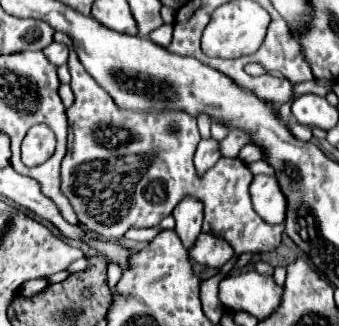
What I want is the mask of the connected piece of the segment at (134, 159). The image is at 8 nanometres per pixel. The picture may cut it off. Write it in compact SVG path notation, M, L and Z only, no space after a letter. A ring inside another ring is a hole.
M56 32L54 40L64 42L70 50L68 66L72 74L72 92L76 96L74 104L68 108L68 124L72 132L72 144L62 162L62 194L72 202L76 210L78 222L92 234L116 240L122 238L130 228L150 228L158 226L164 216L168 216L180 202L180 198L196 198L204 204L204 226L202 230L224 238L236 254L246 252L270 252L278 248L284 234L284 224L268 224L264 222L252 206L252 196L248 194L248 186L252 184L252 172L240 158L220 158L204 176L196 174L194 168L194 152L200 142L200 132L196 126L196 118L184 114L184 110L172 110L168 114L152 114L152 112L132 112L120 110L110 94L84 70L78 54L72 46L72 38L64 32ZM176 124L178 132L170 134L170 126Z

